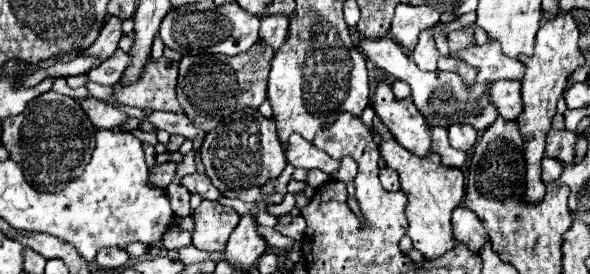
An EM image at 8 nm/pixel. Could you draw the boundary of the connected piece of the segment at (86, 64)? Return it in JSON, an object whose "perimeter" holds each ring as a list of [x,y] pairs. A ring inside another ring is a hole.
{"perimeter":[[[77,56],[71,64],[55,64],[55,68],[51,68],[51,76],[77,76],[77,74],[87,74],[91,68],[99,66],[101,60],[89,58],[89,56]]]}

